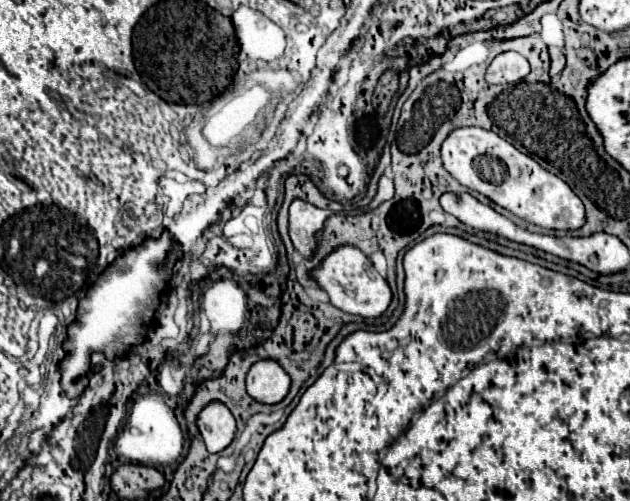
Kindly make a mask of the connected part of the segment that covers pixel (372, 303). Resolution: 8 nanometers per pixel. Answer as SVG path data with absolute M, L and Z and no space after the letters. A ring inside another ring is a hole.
M340 244L336 246L314 270L310 270L310 278L318 282L318 286L328 294L330 302L348 312L348 314L360 314L364 318L376 318L380 316L392 298L392 292L386 284L386 280L374 270L372 262L364 252L356 246L350 244ZM376 274L376 276L374 276Z

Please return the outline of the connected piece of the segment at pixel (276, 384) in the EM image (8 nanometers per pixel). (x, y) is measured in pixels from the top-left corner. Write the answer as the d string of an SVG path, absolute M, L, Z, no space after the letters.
M262 358L254 362L246 374L248 394L264 404L280 402L290 388L290 376L274 358Z

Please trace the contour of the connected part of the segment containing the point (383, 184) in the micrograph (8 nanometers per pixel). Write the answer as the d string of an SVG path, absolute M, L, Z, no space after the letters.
M382 174L380 176L380 180L378 180L378 192L376 192L376 196L374 196L374 206L378 206L380 202L384 202L384 200L388 200L388 198L392 198L394 196L394 184L392 184L392 178L388 176L388 174Z

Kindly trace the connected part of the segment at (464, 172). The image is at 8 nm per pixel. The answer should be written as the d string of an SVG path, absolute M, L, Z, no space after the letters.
M474 126L454 128L442 144L442 162L462 186L484 194L494 204L536 226L568 230L584 224L584 204L572 188L490 130Z

